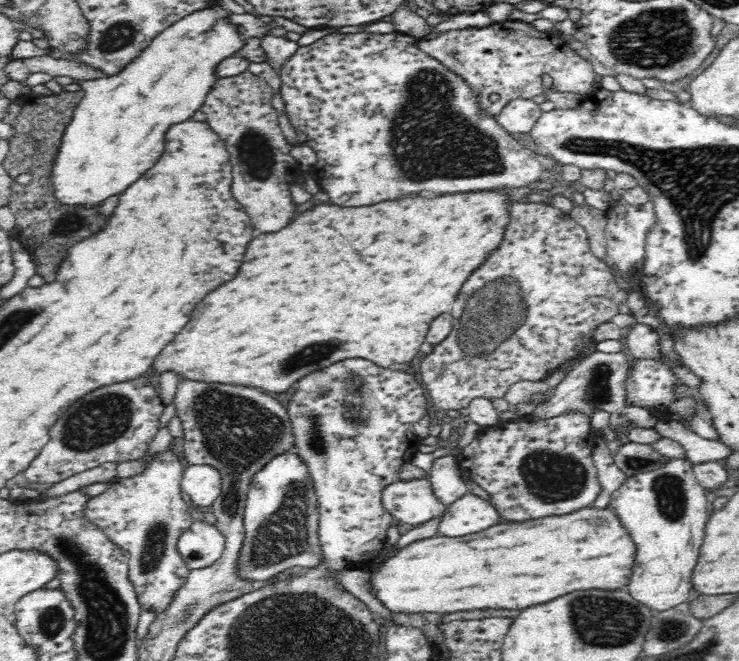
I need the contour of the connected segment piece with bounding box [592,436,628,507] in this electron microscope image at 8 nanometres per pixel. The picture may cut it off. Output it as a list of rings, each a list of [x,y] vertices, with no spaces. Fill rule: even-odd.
[[[600,436],[593,450],[594,464],[598,471],[598,480],[602,483],[602,494],[594,502],[594,507],[608,507],[611,494],[622,486],[628,478],[626,473],[614,463],[614,458],[608,448],[608,438]]]

